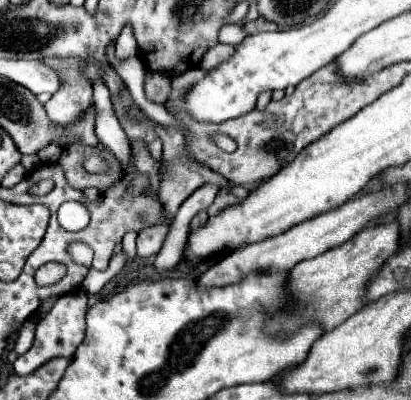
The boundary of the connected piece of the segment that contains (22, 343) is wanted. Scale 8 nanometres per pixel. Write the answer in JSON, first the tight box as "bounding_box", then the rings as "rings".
{"bounding_box":[16,319,36,355],"rings":[[[28,319],[28,321],[22,325],[22,329],[18,331],[18,339],[16,339],[16,353],[18,353],[18,355],[24,355],[24,353],[32,347],[34,331],[36,331],[36,323]]]}

